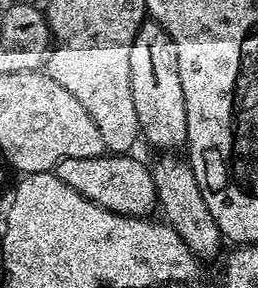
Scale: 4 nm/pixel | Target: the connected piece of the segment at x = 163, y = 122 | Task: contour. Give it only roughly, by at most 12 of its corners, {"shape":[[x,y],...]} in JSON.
{"shape":[[159,23],[131,44],[139,134],[157,152],[187,143],[179,51]]}

